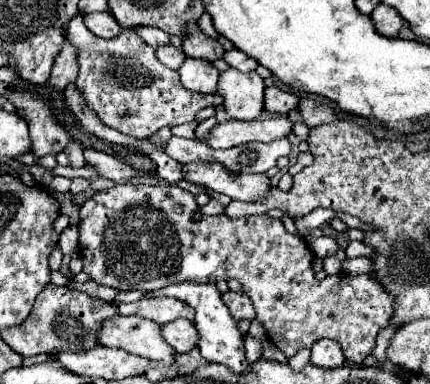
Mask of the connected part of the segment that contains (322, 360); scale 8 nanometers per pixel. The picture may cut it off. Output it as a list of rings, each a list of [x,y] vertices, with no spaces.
[[[318,340],[312,346],[312,364],[320,368],[338,368],[344,366],[344,354],[340,344],[334,340]]]

